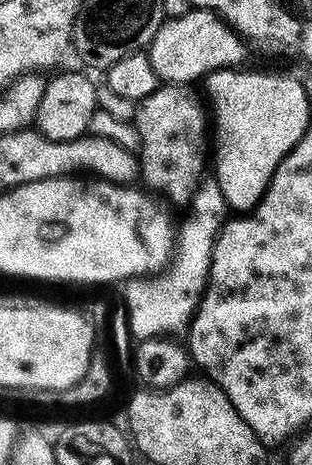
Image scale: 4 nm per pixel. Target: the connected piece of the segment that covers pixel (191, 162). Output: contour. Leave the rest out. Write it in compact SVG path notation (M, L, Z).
M183 83L160 84L136 104L133 118L140 135L137 156L142 184L162 195L172 206L190 206L195 188L205 177L203 160L209 157L209 113L201 97L199 102L191 89L194 88Z

